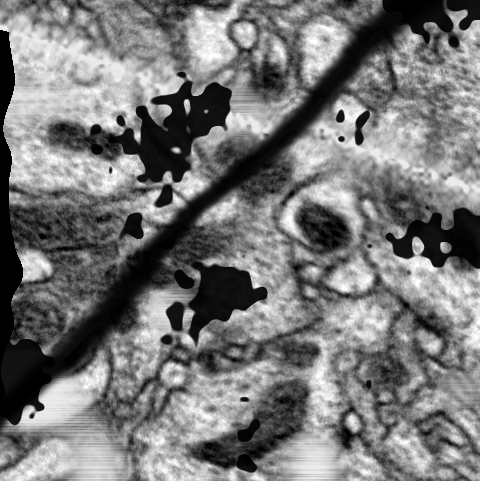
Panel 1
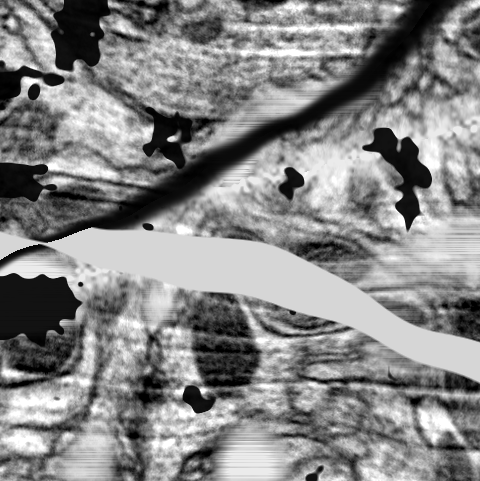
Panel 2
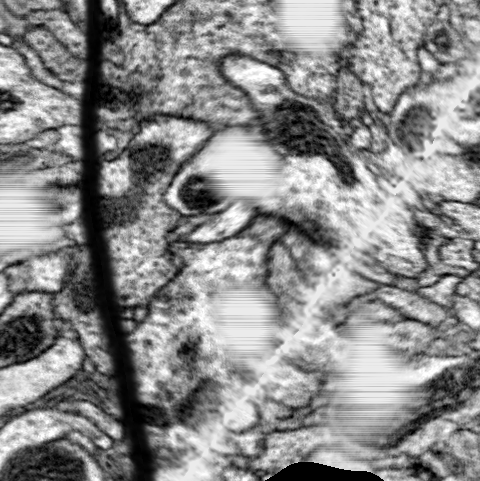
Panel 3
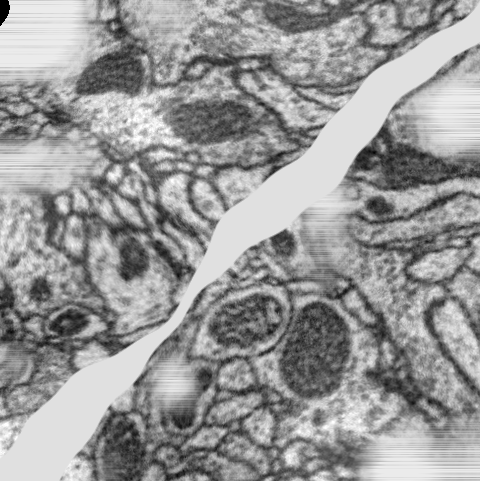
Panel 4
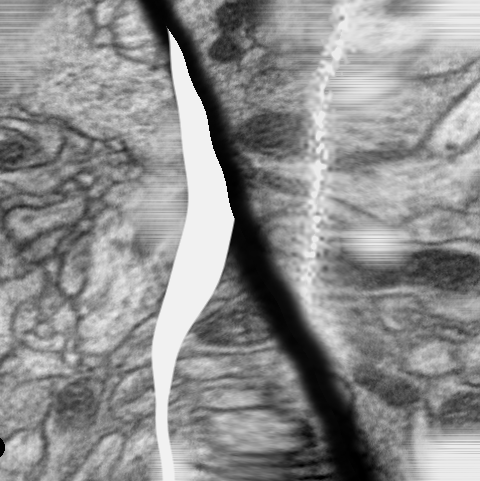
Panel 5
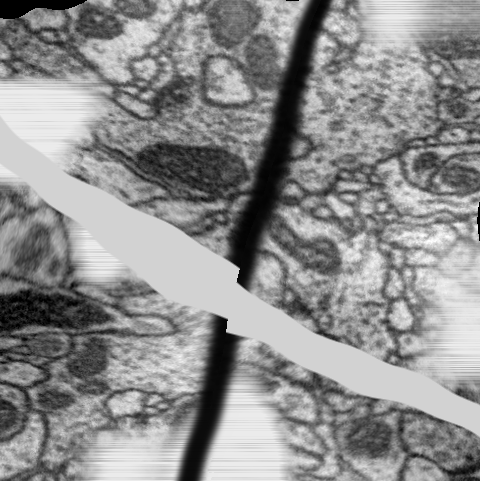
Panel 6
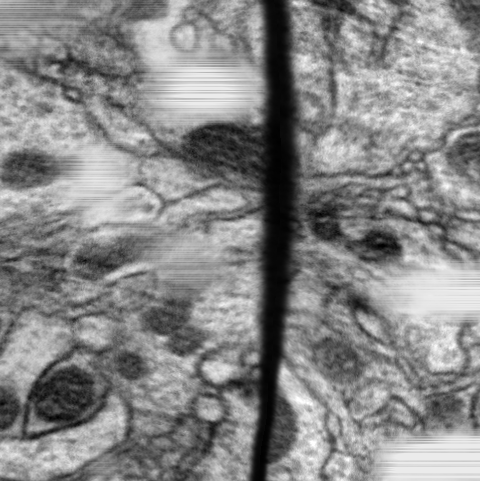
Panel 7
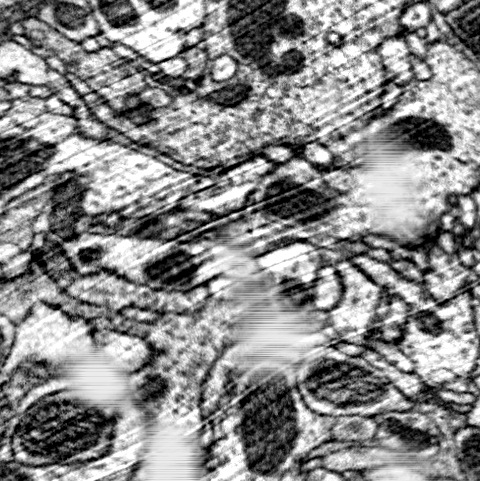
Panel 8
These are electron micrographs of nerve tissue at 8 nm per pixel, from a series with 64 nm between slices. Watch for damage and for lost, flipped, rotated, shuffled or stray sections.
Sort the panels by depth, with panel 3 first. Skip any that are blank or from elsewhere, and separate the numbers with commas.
3, 1, 7, 6, 5, 2, 8, 4

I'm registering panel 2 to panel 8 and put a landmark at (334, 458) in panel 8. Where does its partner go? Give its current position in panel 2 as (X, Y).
(312, 368)

